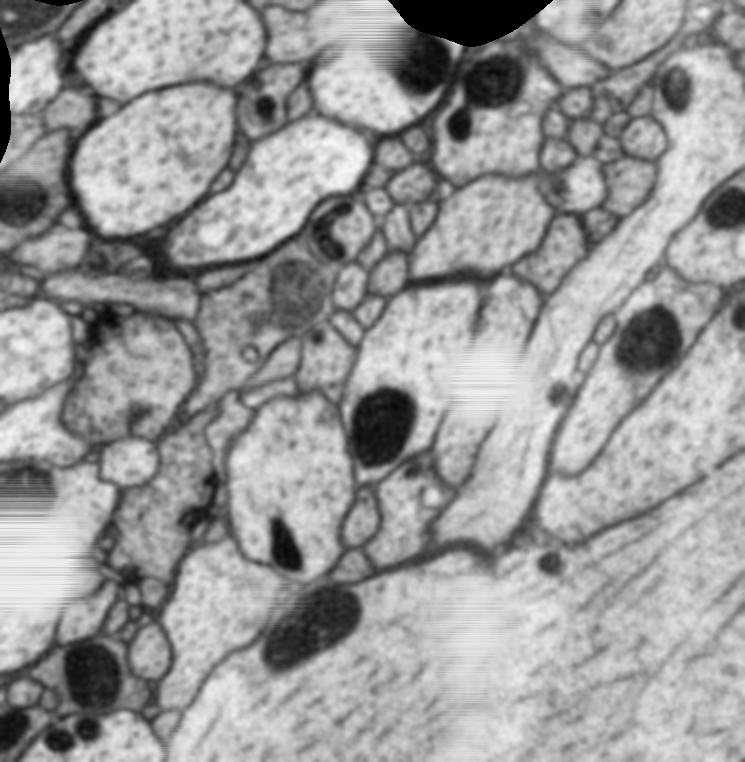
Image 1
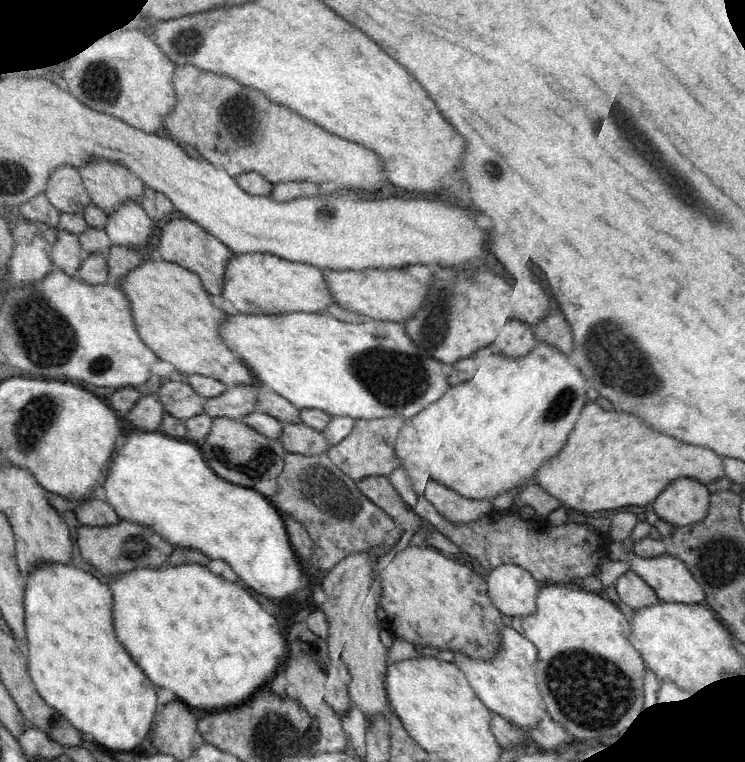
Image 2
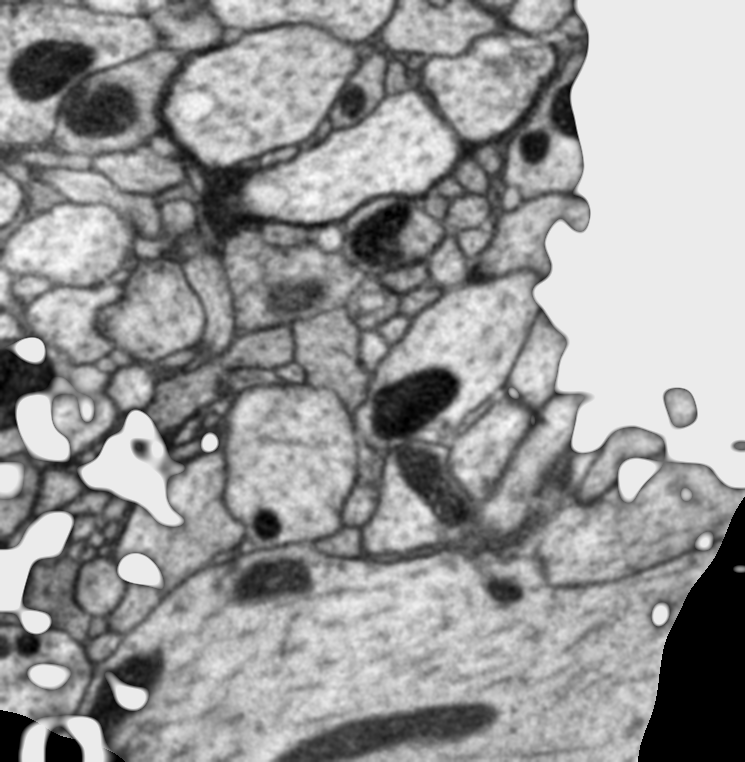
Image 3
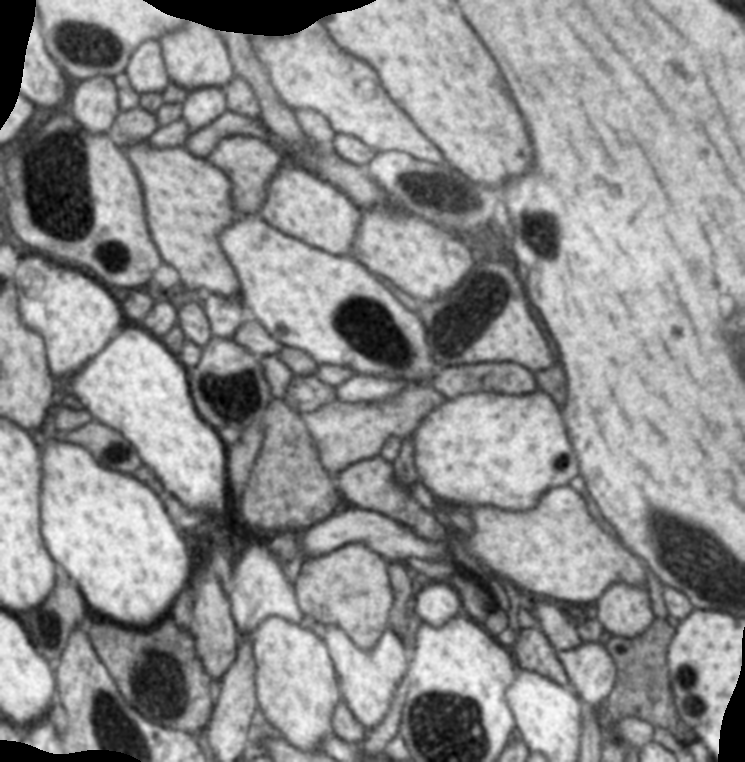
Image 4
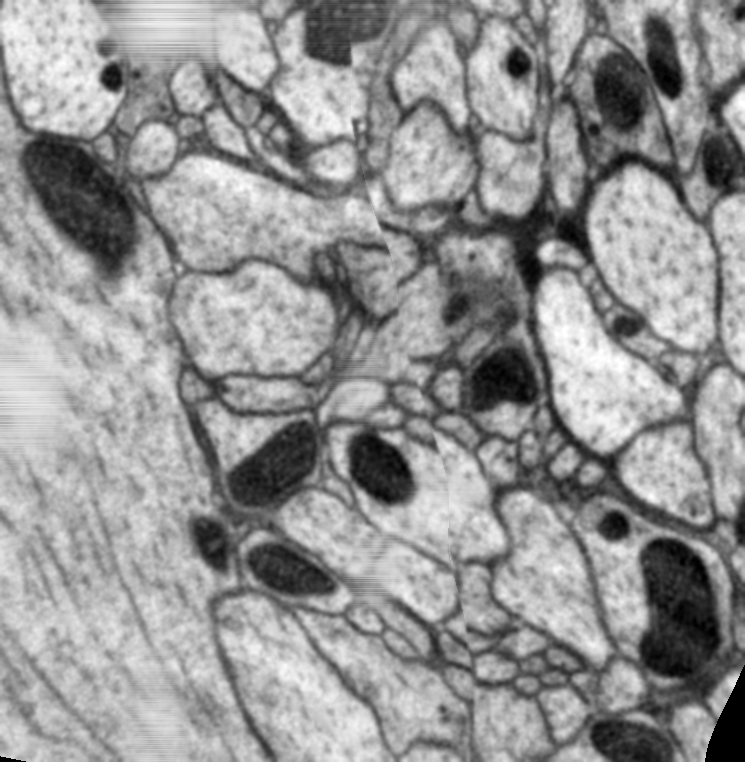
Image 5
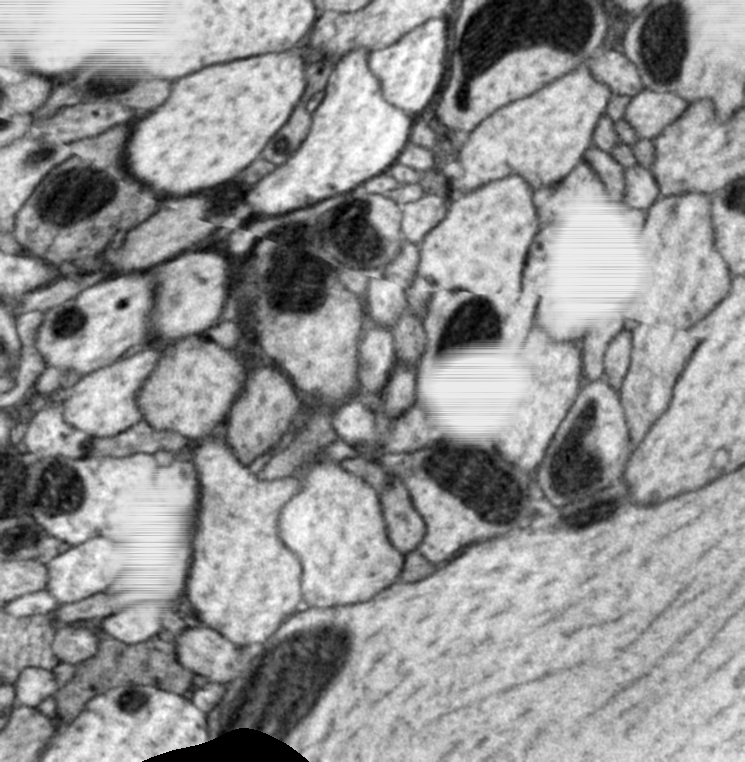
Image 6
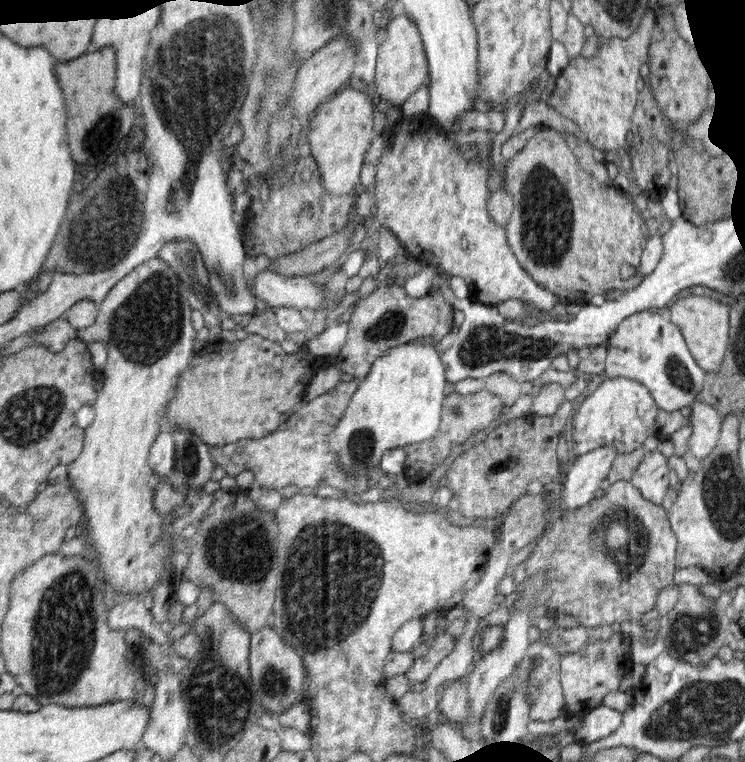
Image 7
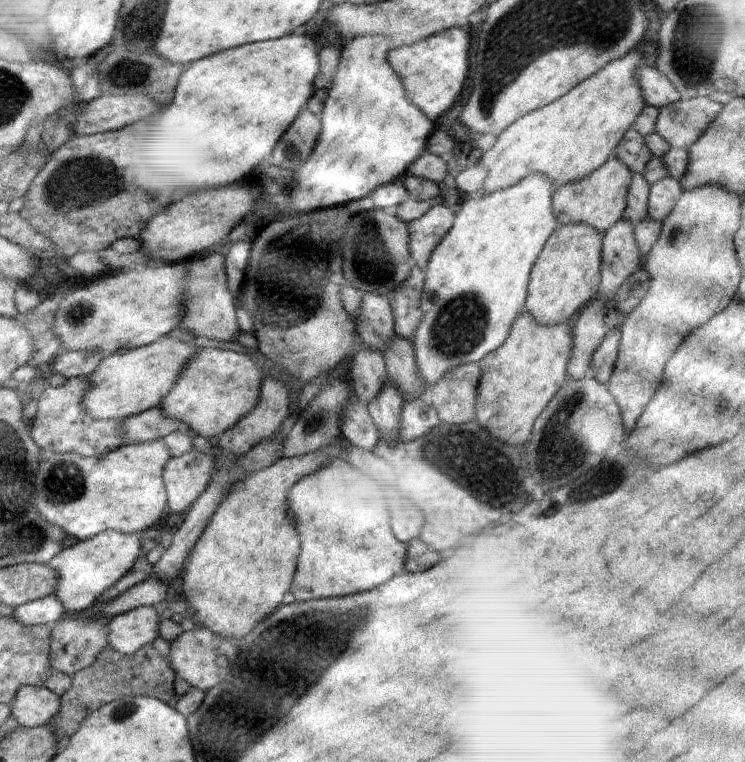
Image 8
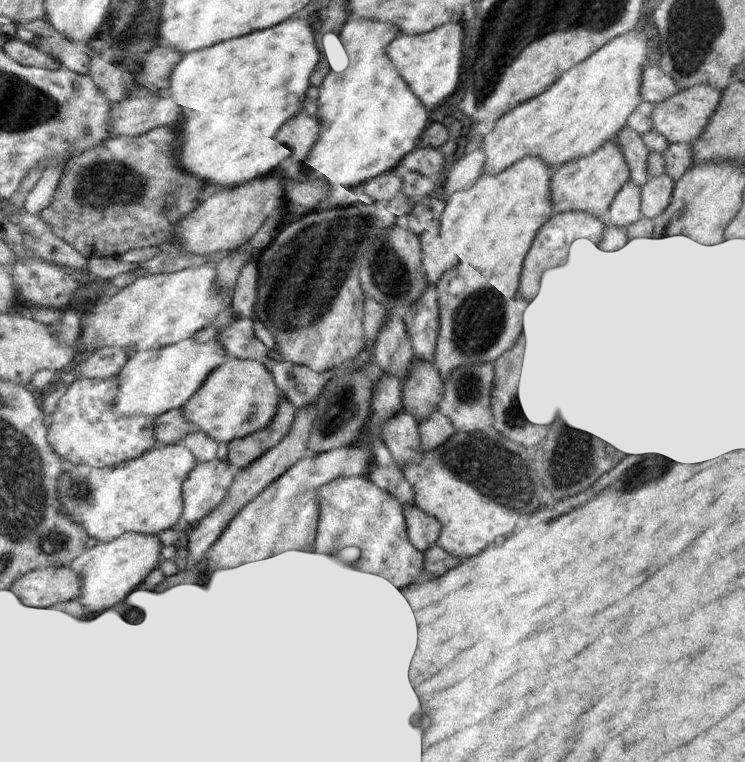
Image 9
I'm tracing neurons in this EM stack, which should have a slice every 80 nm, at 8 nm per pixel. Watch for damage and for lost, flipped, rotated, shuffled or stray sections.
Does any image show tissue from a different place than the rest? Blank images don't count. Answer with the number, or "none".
7

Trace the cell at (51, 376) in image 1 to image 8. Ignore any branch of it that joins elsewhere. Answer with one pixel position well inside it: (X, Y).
(129, 309)

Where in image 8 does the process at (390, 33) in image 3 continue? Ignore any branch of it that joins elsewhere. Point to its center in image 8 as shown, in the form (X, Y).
(433, 0)

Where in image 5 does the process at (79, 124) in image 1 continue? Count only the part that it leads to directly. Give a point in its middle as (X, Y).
(717, 168)

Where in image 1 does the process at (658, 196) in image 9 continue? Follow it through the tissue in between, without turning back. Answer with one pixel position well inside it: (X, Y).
(582, 187)

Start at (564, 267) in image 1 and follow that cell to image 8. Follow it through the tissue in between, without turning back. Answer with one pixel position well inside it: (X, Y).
(600, 200)

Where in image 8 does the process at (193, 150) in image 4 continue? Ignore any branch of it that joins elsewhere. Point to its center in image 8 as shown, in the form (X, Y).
(621, 257)

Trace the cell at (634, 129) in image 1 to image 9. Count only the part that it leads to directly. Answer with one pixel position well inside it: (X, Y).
(683, 118)

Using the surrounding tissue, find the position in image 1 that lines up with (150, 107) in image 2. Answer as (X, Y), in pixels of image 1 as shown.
(698, 250)

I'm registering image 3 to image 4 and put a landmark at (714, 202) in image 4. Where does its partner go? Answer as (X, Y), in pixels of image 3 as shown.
(509, 747)

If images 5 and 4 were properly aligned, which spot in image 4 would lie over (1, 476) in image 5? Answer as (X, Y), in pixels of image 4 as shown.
(733, 256)

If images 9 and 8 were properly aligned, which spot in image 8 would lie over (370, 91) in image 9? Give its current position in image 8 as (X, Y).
(381, 98)

